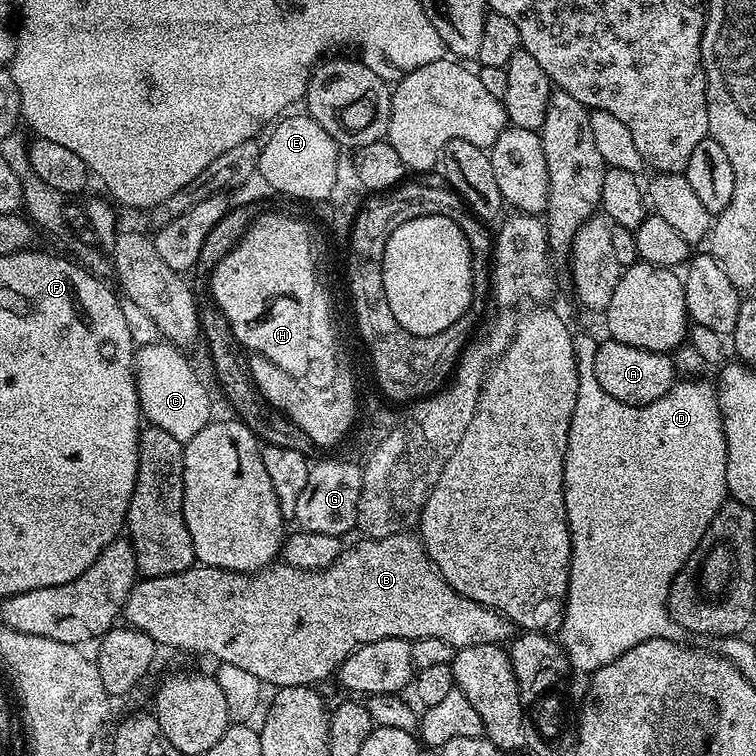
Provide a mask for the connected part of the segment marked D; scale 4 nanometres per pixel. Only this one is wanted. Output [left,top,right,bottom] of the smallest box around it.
[558,331,729,674]

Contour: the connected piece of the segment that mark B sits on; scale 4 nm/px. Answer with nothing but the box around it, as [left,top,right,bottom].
[122,530,514,689]

